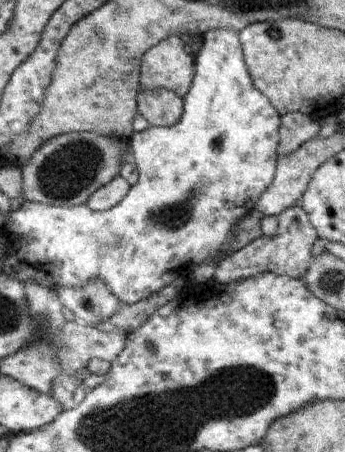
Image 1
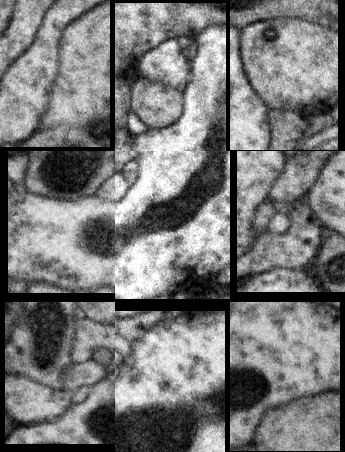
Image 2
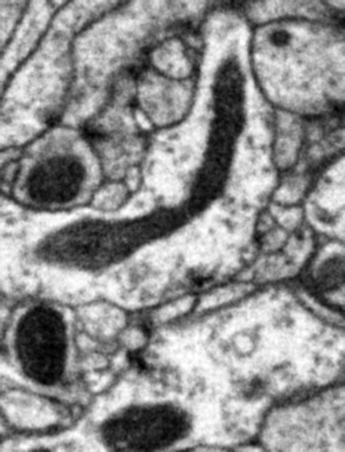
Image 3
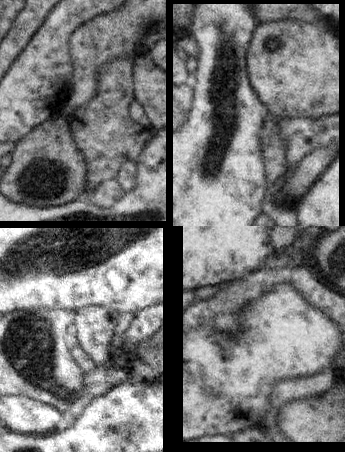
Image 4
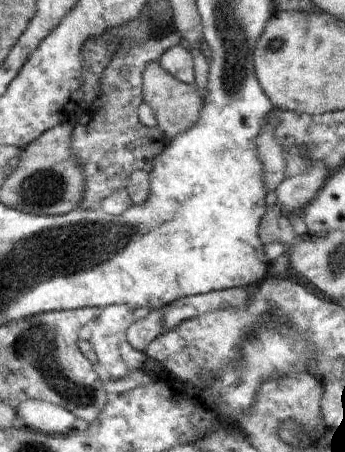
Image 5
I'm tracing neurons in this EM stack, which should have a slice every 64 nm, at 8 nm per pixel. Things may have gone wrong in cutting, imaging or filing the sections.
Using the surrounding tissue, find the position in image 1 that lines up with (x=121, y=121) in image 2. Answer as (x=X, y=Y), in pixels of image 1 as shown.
(x=126, y=119)

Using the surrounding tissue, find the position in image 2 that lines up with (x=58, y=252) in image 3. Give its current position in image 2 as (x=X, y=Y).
(x=66, y=243)

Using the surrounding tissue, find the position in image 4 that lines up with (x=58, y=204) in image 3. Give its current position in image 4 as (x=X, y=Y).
(x=51, y=198)

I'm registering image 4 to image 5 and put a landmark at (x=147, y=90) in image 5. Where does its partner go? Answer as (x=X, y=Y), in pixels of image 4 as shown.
(x=140, y=84)

